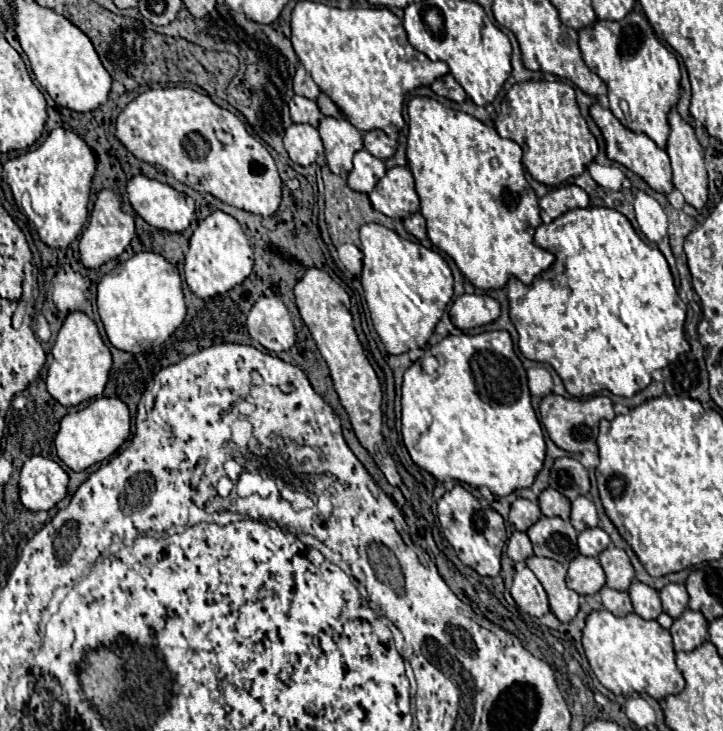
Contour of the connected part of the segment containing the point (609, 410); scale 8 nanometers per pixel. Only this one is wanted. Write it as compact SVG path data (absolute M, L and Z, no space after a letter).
M552 392L540 400L540 418L542 418L542 424L544 424L550 440L558 448L572 452L572 454L580 454L584 450L590 450L596 454L598 452L598 446L596 446L598 422L602 418L612 420L614 416L616 414L614 414L612 402L606 396L592 396L592 398L576 400L576 398L564 398L564 396L558 396Z

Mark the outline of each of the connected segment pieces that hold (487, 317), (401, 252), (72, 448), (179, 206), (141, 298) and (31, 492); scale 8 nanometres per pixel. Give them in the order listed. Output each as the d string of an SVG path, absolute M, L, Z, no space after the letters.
M462 294L450 308L450 320L460 330L470 330L494 322L500 316L500 304L488 294Z
M364 224L360 228L364 268L362 286L376 334L388 354L404 354L412 348L424 348L434 332L446 304L452 298L452 272L446 260L424 248L420 242L404 240L382 224Z
M96 398L88 406L72 410L62 418L54 444L58 458L74 472L80 472L92 464L110 458L126 442L128 436L130 436L128 406L120 398Z
M142 174L128 180L128 184L126 184L126 196L128 196L128 202L132 204L132 208L150 226L156 226L156 228L162 228L162 230L168 230L168 232L184 232L190 226L192 218L194 218L194 200L190 196L180 194L172 186L162 184L158 180L142 176Z
M156 252L134 254L124 264L118 264L110 274L102 276L98 284L98 314L108 340L118 350L138 354L142 342L166 342L186 316L178 268Z
M32 456L20 472L20 500L32 510L50 510L68 494L66 470L42 456Z

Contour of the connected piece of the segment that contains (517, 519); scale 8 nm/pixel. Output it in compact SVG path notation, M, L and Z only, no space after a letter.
M516 498L510 506L510 516L508 516L508 522L520 530L520 532L526 532L536 520L540 520L542 512L538 508L536 502L532 500L526 500L526 498Z

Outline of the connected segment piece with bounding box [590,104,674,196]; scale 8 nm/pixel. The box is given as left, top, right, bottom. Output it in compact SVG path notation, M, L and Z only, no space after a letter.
M594 104L592 110L590 110L590 116L594 118L594 122L598 124L602 136L604 136L604 142L606 142L606 156L612 160L612 162L618 162L622 164L624 168L632 170L636 176L640 176L652 190L660 192L660 194L668 194L674 190L674 184L672 184L672 168L670 168L670 158L666 154L666 150L658 148L648 136L644 134L636 134L628 128L624 128L616 116L612 116L610 110L602 108L600 104Z

